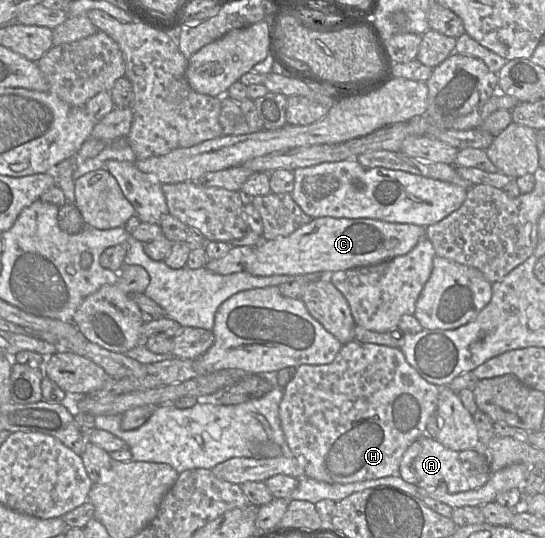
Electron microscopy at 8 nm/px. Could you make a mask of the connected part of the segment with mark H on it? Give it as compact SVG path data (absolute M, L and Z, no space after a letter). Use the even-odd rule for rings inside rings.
M352 340L342 346L335 359L325 365L300 365L291 381L286 385L279 406L281 428L285 435L287 450L292 453L304 468L304 476L330 484L347 484L398 475L401 458L408 447L426 435L426 424L430 416L436 414L439 387L423 379L406 361L399 348L385 345L361 343Z

